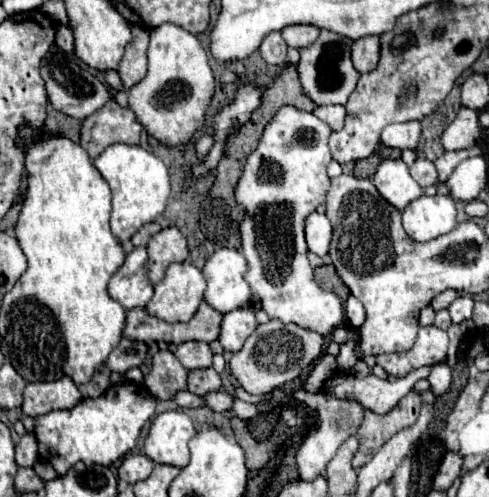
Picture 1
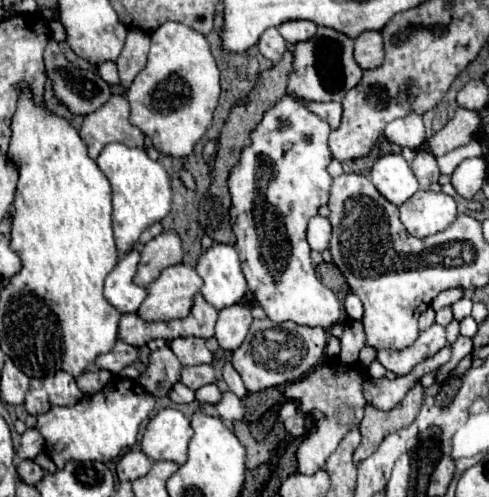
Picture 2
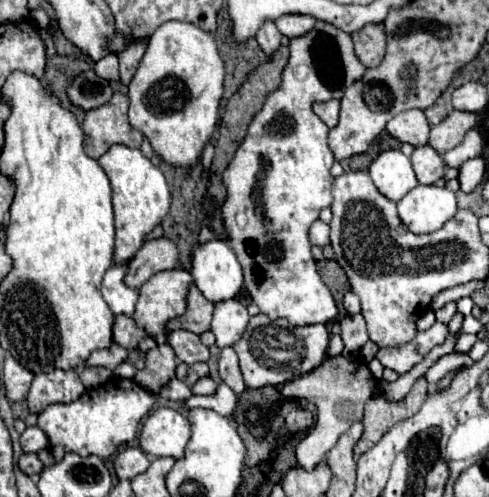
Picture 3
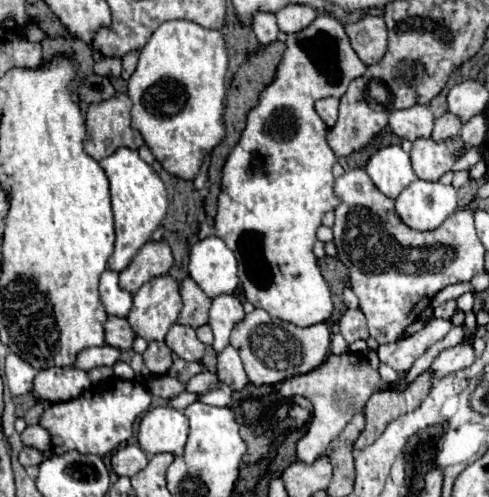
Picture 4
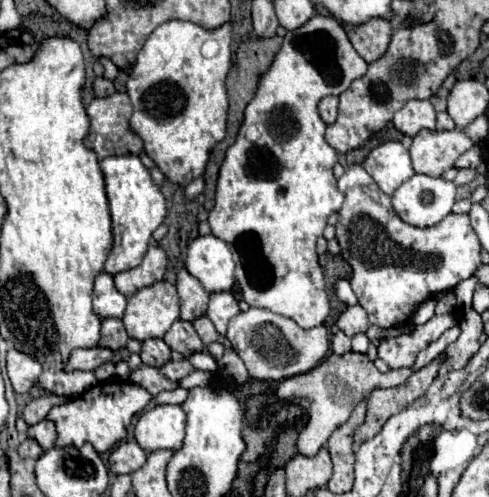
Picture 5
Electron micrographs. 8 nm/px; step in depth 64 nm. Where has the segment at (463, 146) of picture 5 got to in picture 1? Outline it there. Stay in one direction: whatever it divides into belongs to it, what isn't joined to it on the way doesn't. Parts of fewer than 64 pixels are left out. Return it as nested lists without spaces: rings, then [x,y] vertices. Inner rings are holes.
[[[426,158],[416,160],[416,162],[412,164],[412,168],[410,168],[410,174],[412,174],[412,178],[414,178],[422,188],[432,186],[432,184],[438,182],[436,168],[434,168],[434,164],[432,164],[430,160],[426,160]]]

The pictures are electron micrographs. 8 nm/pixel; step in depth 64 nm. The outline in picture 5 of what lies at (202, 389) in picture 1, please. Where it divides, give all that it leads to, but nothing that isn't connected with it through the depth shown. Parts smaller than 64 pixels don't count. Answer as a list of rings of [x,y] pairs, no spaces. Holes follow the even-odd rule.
[[[170,360],[166,366],[162,366],[160,368],[160,372],[162,374],[166,374],[170,380],[176,380],[176,382],[180,382],[184,376],[188,376],[188,374],[192,374],[196,368],[188,362],[188,360]]]

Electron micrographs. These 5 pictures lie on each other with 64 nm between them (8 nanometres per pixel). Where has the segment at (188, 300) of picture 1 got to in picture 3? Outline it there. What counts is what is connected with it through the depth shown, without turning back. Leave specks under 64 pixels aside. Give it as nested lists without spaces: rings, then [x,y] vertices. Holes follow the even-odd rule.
[[[174,268],[174,270],[164,270],[158,272],[156,276],[152,276],[142,288],[140,288],[140,298],[136,304],[136,312],[134,312],[134,320],[138,326],[142,326],[150,336],[154,336],[158,342],[166,340],[164,334],[164,324],[172,318],[178,318],[186,312],[186,296],[188,296],[188,288],[194,284],[192,274],[188,270],[182,268]]]

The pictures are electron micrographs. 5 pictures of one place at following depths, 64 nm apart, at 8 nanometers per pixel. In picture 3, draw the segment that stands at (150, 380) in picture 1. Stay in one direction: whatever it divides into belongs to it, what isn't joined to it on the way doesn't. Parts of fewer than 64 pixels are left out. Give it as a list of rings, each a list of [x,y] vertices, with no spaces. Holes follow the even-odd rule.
[[[158,344],[146,352],[146,368],[136,372],[134,380],[140,386],[148,388],[152,394],[160,394],[160,388],[164,388],[164,384],[176,376],[176,364],[178,360],[170,344]]]

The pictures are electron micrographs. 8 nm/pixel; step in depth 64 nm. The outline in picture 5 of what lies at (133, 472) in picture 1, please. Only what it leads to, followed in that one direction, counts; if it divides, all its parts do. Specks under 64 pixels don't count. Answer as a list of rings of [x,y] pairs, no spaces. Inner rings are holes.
[[[122,442],[116,450],[112,450],[108,464],[114,474],[132,474],[142,468],[146,460],[146,452],[136,442]]]

